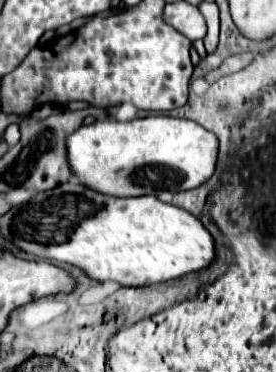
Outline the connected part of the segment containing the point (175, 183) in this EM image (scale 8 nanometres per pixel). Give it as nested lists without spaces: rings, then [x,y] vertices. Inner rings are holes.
[[[143,117],[127,123],[99,119],[67,137],[67,157],[75,177],[93,191],[113,197],[141,197],[157,191],[185,191],[205,183],[217,163],[219,141],[189,119]]]

